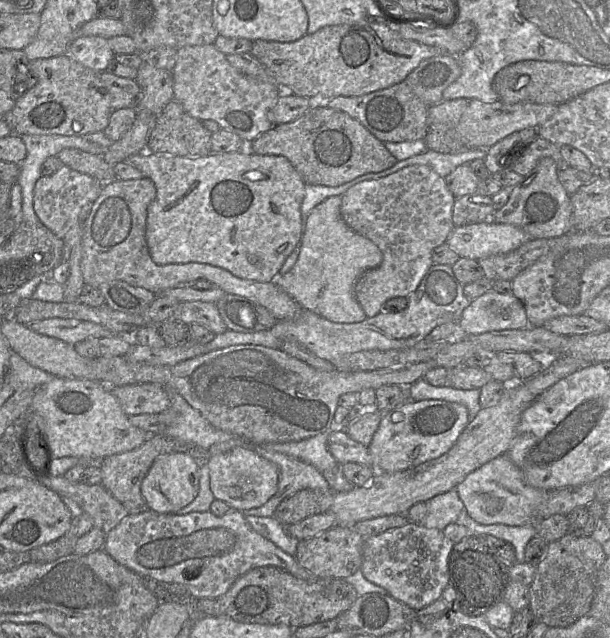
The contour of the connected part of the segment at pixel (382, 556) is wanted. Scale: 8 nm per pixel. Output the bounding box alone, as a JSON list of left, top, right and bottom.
[360,522,453,611]

